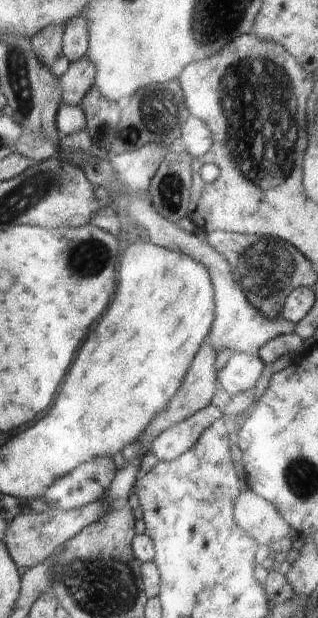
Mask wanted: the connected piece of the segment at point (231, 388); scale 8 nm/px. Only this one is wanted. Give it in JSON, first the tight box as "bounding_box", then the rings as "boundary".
{"bounding_box":[217,352,265,396],"boundary":[[[234,352],[217,374],[219,387],[231,396],[254,388],[265,364],[253,352]]]}

